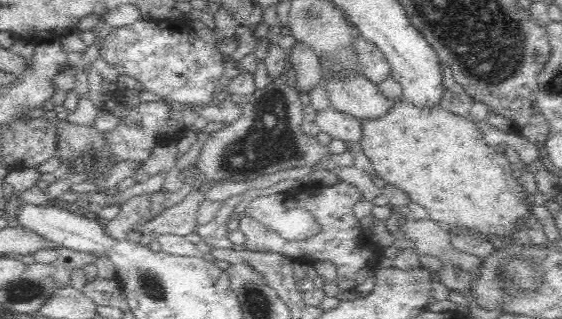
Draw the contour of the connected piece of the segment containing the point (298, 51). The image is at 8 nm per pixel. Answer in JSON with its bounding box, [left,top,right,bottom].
[288,39,321,93]

